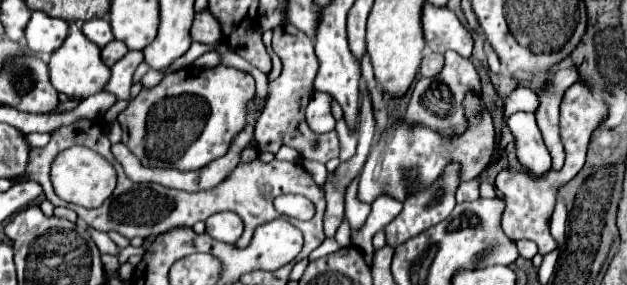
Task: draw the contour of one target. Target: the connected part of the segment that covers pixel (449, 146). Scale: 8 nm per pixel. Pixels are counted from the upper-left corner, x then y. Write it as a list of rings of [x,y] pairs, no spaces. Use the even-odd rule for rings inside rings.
[[[468,92],[464,96],[464,112],[468,118],[468,126],[462,134],[454,134],[454,136],[444,136],[438,130],[418,122],[390,118],[386,130],[376,136],[376,144],[372,144],[370,156],[360,174],[360,182],[358,182],[360,200],[372,204],[380,194],[386,194],[394,200],[404,202],[410,196],[408,178],[412,178],[410,180],[412,188],[424,190],[444,176],[448,164],[460,166],[458,172],[460,182],[470,182],[474,178],[480,178],[496,158],[498,132],[494,128],[492,114],[486,110],[484,100],[476,92]],[[412,170],[416,170],[416,176],[410,176]]]

